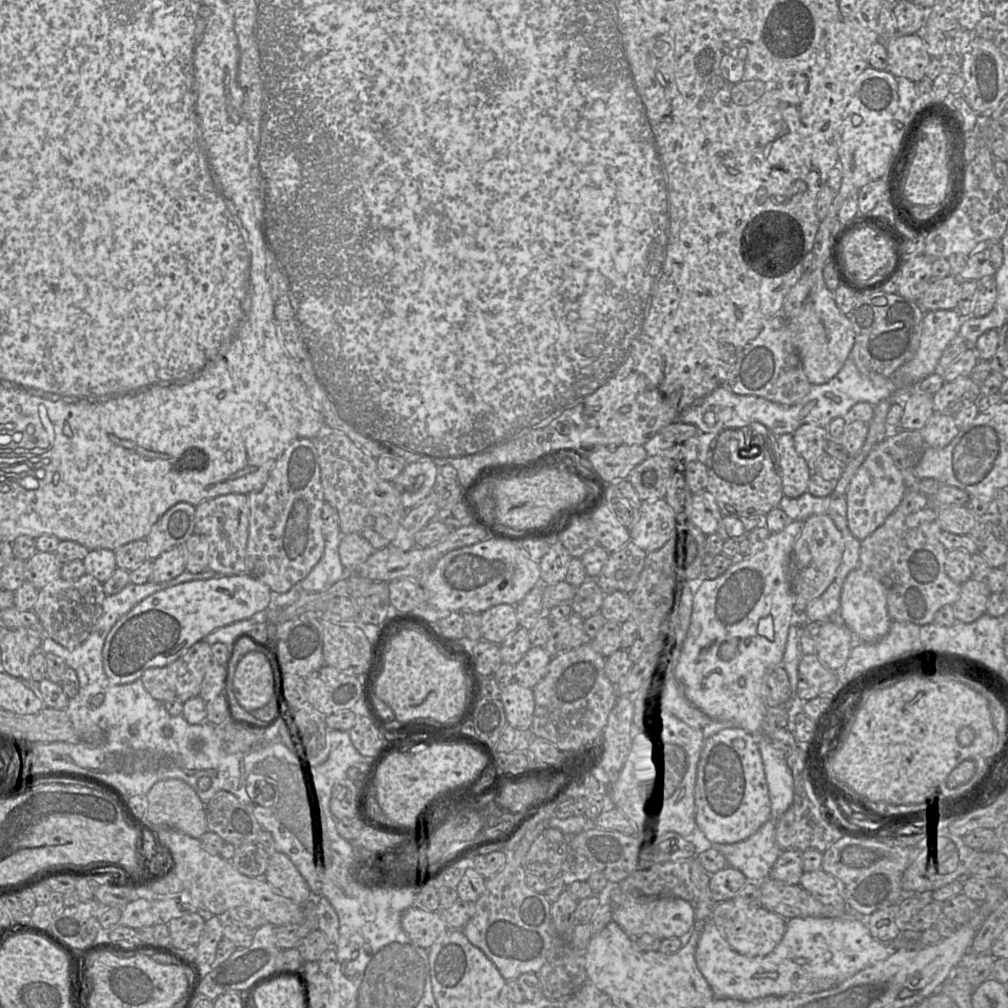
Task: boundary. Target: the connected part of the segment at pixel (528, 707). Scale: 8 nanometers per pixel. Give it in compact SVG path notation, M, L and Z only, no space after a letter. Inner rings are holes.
M513 681L502 687L500 700L508 724L521 730L531 728L535 712L533 689Z

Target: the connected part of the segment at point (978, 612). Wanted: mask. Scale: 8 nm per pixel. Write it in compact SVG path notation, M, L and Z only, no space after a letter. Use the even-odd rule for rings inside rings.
M970 578L963 583L959 598L953 605L957 621L972 623L978 620L986 613L991 594L986 581Z

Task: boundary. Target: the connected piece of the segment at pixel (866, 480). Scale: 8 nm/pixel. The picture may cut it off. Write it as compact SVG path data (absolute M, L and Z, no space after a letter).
M883 441L874 446L852 477L845 493L847 524L859 541L870 536L897 509L906 494L906 479L892 457L883 450Z

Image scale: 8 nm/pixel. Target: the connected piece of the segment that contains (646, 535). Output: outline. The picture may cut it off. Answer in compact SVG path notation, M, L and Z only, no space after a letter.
M664 498L641 501L639 519L629 529L630 541L646 553L660 549L671 537L676 515Z

